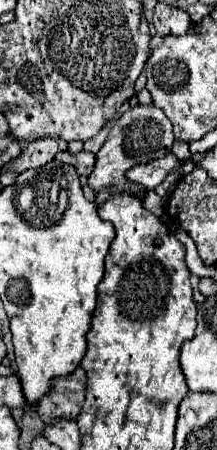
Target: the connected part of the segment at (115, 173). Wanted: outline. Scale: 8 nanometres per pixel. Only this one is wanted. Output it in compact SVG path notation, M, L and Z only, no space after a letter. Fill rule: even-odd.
M136 105L130 107L116 123L116 127L110 129L108 139L104 141L104 145L100 147L100 151L96 153L96 167L88 177L88 185L98 193L96 203L102 205L110 195L114 193L130 193L130 195L138 195L142 197L146 193L146 189L138 187L136 183L130 183L124 173L138 165L138 163L148 163L154 159L160 159L162 155L170 153L174 143L174 133L172 133L172 123L166 119L164 111L160 111L154 105Z

